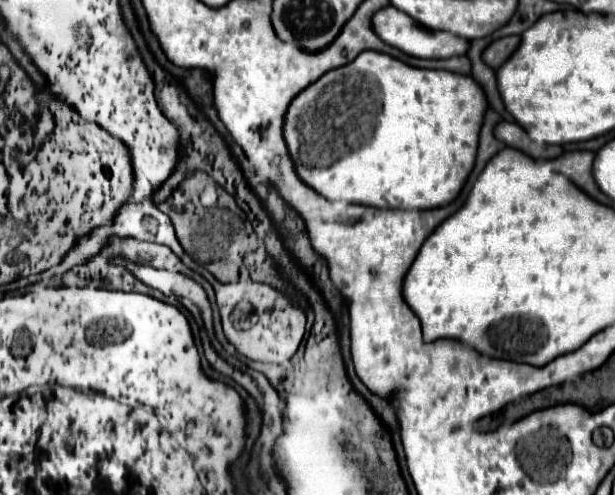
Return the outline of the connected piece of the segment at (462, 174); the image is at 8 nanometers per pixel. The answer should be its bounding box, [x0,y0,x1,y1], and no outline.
[283,51,485,209]

